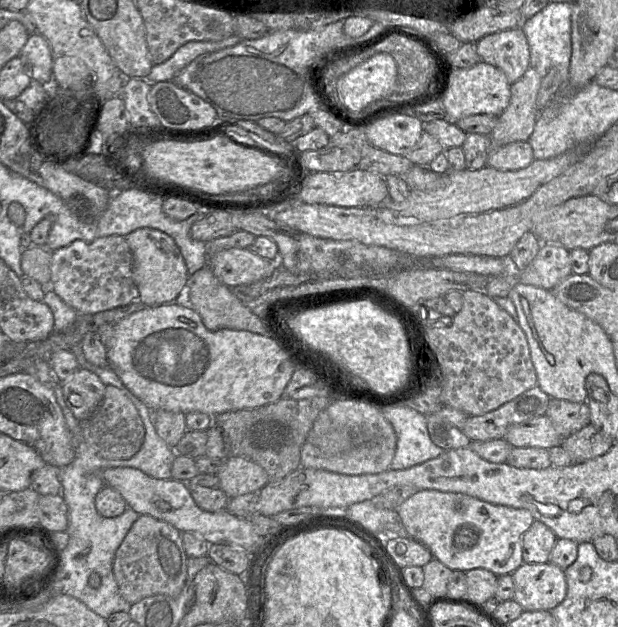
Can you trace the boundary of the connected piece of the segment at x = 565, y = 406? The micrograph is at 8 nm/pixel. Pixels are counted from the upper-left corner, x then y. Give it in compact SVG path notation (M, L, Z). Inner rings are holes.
M551 398L545 415L564 438L581 430L591 421L587 402L577 403Z

